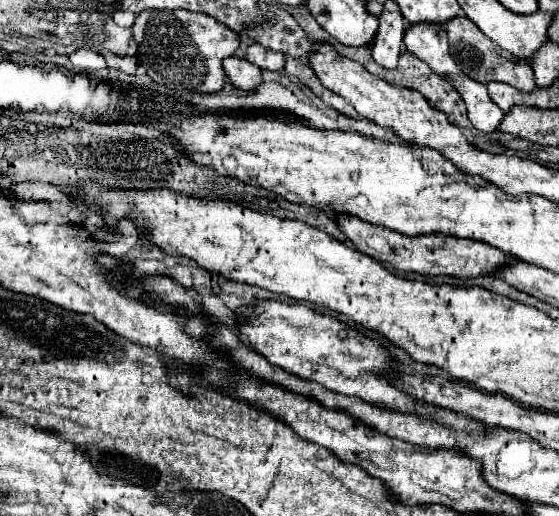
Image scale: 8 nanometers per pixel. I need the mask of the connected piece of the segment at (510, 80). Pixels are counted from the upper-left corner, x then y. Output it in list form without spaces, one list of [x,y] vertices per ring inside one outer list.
[[[455,17],[445,25],[445,31],[449,35],[449,49],[451,49],[451,57],[455,59],[455,63],[459,65],[459,69],[475,79],[477,83],[507,83],[519,91],[531,93],[535,89],[535,79],[533,79],[533,69],[527,61],[523,59],[515,59],[515,57],[501,57],[499,49],[495,47],[495,43],[491,43],[491,39],[487,39],[479,27],[475,27],[475,23],[471,23],[467,17]]]

